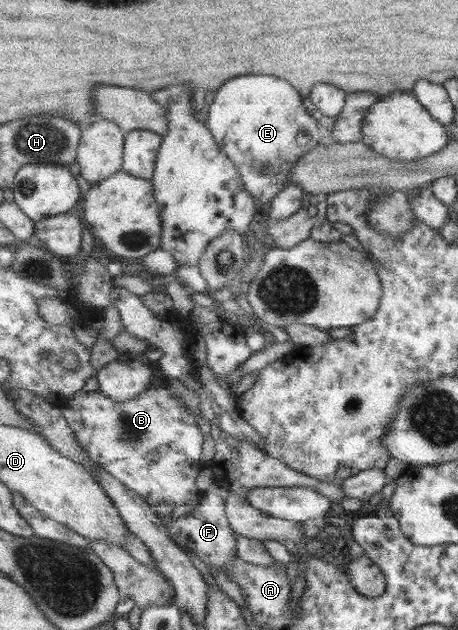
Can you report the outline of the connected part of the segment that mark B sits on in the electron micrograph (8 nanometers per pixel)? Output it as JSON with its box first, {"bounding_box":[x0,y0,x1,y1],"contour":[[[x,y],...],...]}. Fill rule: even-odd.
{"bounding_box":[61,380,209,511],"contour":[[[161,380],[158,385],[152,385],[138,399],[126,402],[112,400],[101,390],[76,394],[64,403],[61,409],[70,426],[76,430],[80,445],[117,479],[124,481],[132,490],[140,493],[151,505],[156,506],[166,502],[173,507],[192,506],[192,511],[200,509],[204,492],[198,488],[196,480],[200,471],[209,467],[204,461],[204,444],[206,436],[200,430],[200,424],[194,424],[194,413],[182,398],[178,398],[168,389],[168,380]]]}

